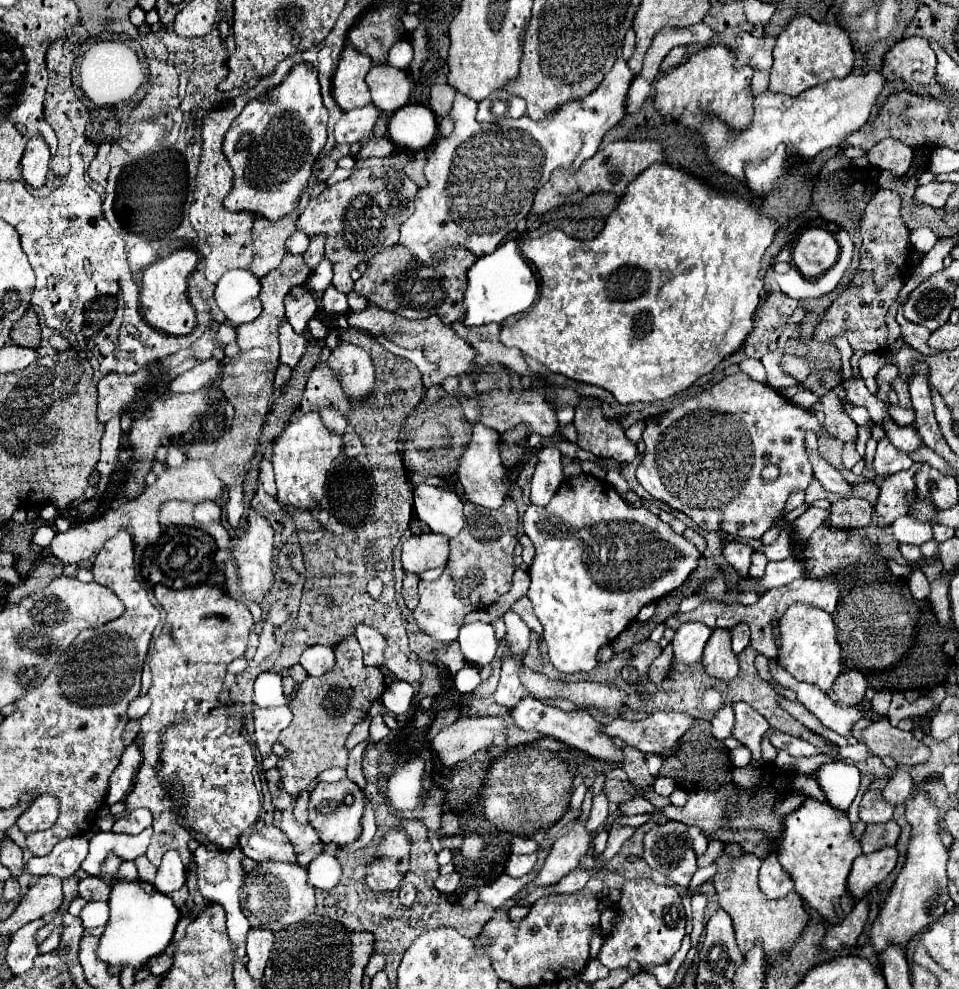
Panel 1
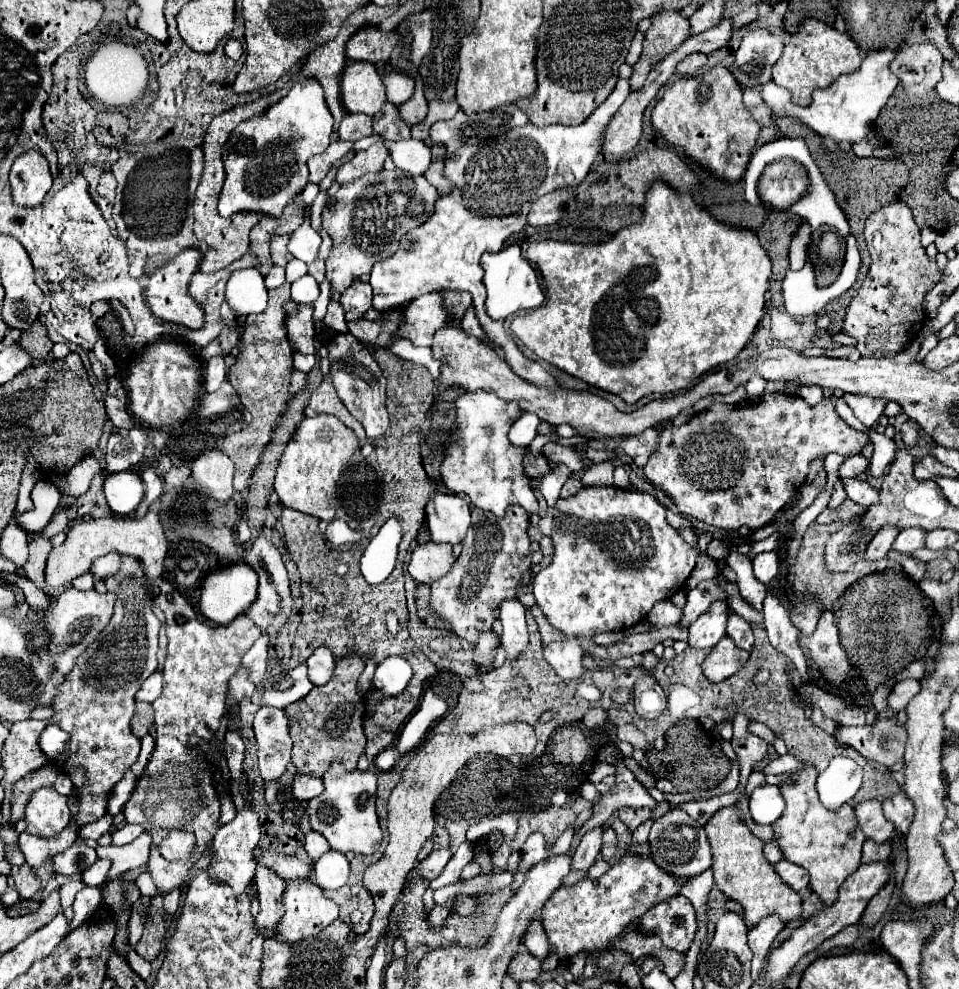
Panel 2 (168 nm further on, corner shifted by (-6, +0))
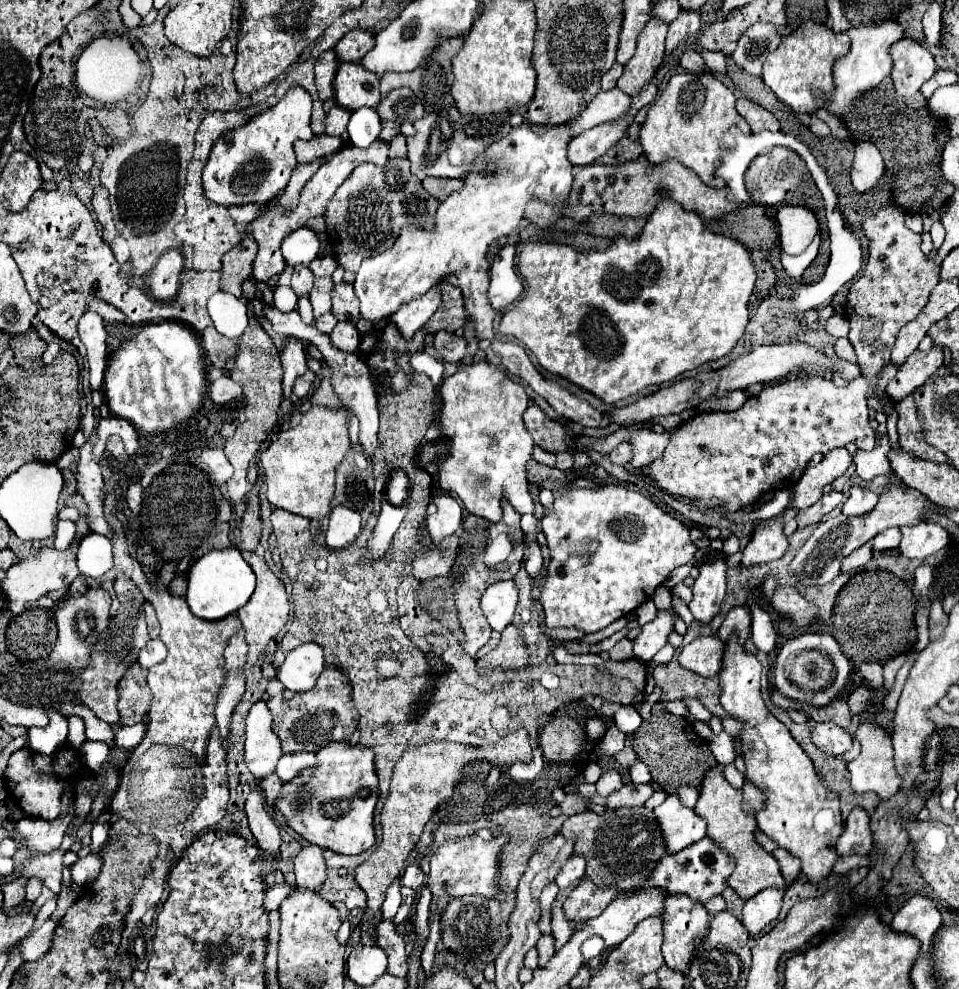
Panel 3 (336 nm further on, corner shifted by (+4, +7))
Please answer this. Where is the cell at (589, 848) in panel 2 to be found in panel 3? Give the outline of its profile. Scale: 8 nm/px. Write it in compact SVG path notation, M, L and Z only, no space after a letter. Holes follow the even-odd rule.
M572 854L572 856L564 862L564 866L562 866L562 870L558 872L558 876L556 876L554 882L558 884L558 888L566 888L566 886L570 886L574 880L584 878L584 868L586 868L584 856Z

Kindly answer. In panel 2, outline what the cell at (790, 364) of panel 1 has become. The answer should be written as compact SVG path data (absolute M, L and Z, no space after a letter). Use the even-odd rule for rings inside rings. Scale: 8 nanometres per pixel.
M840 345L836 349L828 349L828 355L834 358L850 359L850 361L858 361L858 357L862 357L854 345Z

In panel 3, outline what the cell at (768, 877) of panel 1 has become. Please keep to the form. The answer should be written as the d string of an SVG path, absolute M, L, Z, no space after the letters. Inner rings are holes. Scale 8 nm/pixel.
M776 848L776 850L772 852L772 856L778 860L780 872L782 872L782 876L786 878L786 884L790 886L790 884L798 878L798 874L800 874L800 860L798 860L796 856L792 856L790 852L782 850L782 848Z

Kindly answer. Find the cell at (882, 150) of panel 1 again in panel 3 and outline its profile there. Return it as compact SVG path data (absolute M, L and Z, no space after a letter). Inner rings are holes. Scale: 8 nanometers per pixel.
M872 142L856 144L852 184L858 192L868 192L884 172L884 160Z

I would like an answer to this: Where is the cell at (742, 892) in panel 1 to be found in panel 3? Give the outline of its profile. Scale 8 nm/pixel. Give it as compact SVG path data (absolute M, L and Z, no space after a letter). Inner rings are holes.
M716 766L712 768L704 782L702 782L702 790L700 790L700 798L698 804L694 808L694 812L704 818L708 822L708 838L714 840L714 844L728 856L732 856L736 860L736 870L728 876L728 886L732 890L736 890L736 894L742 900L750 900L752 896L756 896L760 890L766 888L778 888L784 890L786 882L780 874L778 862L772 858L772 854L768 854L766 850L762 850L756 840L754 840L754 828L756 828L756 820L754 816L748 816L746 812L742 812L742 792L732 788L724 774L722 774L724 766Z

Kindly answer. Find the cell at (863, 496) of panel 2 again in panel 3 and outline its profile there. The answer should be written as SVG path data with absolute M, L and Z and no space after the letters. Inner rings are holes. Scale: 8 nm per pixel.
M854 484L850 488L850 498L842 506L842 514L846 514L846 516L862 516L868 510L872 510L876 506L876 502L878 502L878 496L872 490Z

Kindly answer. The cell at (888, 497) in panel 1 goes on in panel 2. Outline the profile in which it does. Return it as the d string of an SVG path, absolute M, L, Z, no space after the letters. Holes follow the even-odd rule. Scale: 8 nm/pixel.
M882 527L876 533L876 537L870 541L868 549L866 549L866 561L880 561L880 559L884 559L898 533L900 533L898 527Z

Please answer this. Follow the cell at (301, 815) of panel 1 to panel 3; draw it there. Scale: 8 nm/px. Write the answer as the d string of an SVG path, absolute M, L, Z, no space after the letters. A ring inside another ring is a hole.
M306 844L294 858L294 872L296 872L298 888L318 890L318 886L326 878L326 864L322 856L322 848Z

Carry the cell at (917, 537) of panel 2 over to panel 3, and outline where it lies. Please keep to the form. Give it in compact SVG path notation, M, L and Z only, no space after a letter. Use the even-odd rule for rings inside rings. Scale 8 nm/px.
M888 528L880 536L876 536L872 542L874 542L874 550L894 550L898 548L900 540L902 540L900 528Z

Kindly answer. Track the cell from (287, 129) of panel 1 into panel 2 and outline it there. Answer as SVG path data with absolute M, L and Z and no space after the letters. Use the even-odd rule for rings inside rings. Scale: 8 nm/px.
M300 79L290 93L260 117L240 123L222 149L226 181L218 199L218 213L230 217L242 211L280 217L286 203L308 183L306 161L330 145L332 115L316 79Z

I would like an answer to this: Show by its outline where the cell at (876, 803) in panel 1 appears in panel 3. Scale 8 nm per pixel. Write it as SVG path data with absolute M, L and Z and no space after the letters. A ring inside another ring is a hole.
M852 808L846 818L846 830L838 840L838 854L870 854L872 850L872 832L870 832L870 816L864 808Z

